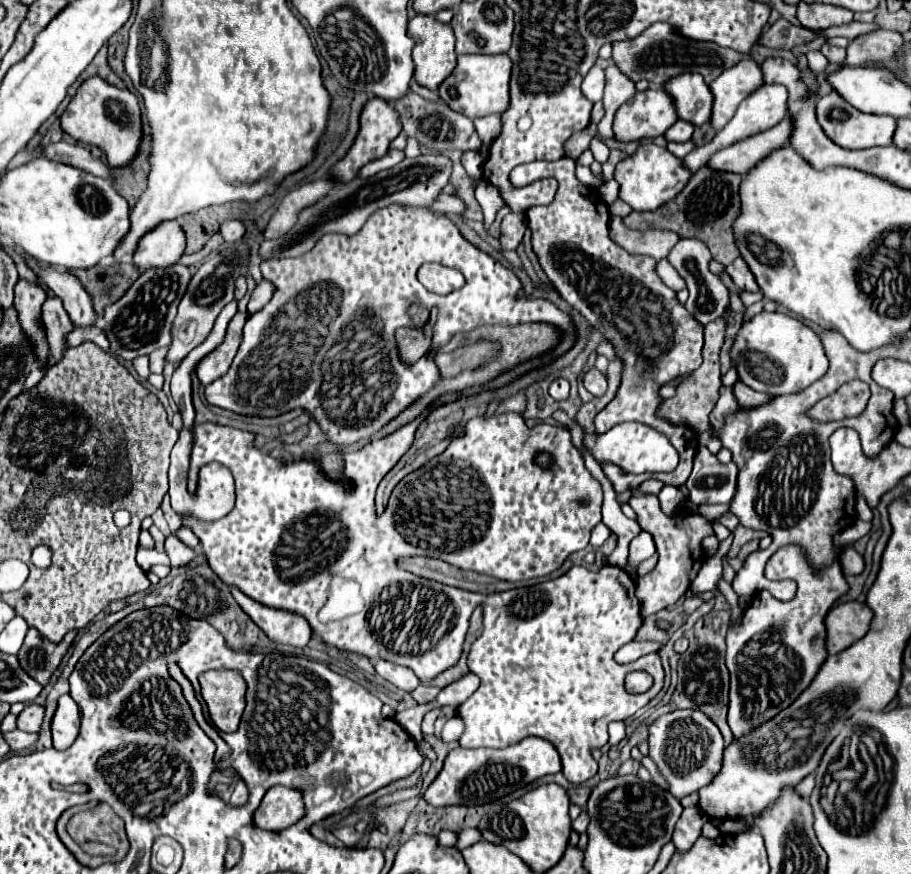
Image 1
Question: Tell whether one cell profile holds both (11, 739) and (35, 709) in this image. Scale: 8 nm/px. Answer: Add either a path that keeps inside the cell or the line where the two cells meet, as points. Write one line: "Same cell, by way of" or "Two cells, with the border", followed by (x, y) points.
Two cells, with the border (17, 728), (20, 731), (27, 731), (31, 734), (39, 733)

